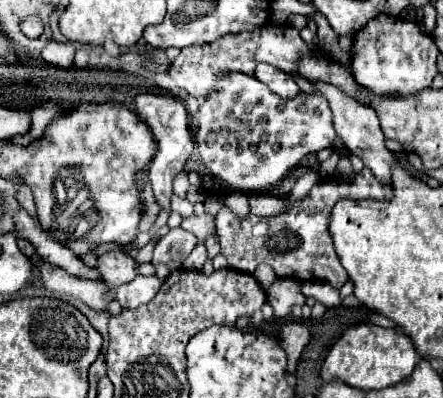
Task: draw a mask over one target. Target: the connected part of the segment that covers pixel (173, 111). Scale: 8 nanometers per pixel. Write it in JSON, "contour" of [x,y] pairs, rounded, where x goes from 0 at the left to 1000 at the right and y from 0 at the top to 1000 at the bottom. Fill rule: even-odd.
{"contour":[[[321,236],[307,246],[307,286],[325,302],[325,312],[339,322],[348,352],[352,352],[352,387],[339,402],[334,442],[348,472],[348,492],[361,523],[384,523],[384,492],[388,492],[388,452],[397,437],[415,422],[424,392],[438,377],[433,337],[424,327],[424,286],[411,251],[375,241],[375,236]]]}

